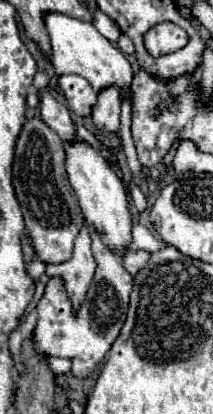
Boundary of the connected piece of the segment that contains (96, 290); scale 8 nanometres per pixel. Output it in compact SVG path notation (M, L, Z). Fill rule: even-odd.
M93 231L91 235L97 271L89 285L85 301L79 305L79 311L73 311L69 295L63 287L63 279L51 277L45 285L43 299L37 303L37 323L33 329L33 349L45 357L51 355L69 359L71 373L75 377L89 377L95 367L107 357L125 323L125 315L129 309L129 293L133 289L133 277L123 267L123 259L103 245L97 231Z

